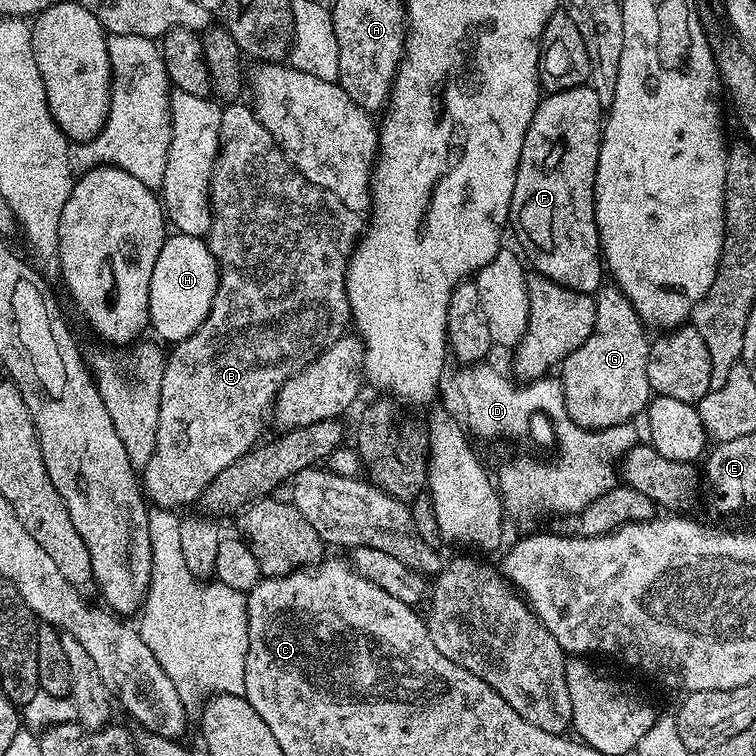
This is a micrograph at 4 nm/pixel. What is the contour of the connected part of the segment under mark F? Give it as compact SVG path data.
M581 86L579 88L567 88L561 92L549 92L540 101L540 105L534 110L534 118L526 130L526 142L522 142L522 158L518 162L516 171L516 185L512 195L512 211L510 213L510 228L516 231L516 236L520 239L520 244L524 247L523 255L527 263L532 264L537 273L562 286L566 286L575 292L587 292L595 294L600 291L602 281L600 281L600 272L602 276L602 253L600 250L600 235L598 226L594 218L594 178L598 170L598 150L600 149L600 134L602 131L602 109L598 102L598 94L590 86Z

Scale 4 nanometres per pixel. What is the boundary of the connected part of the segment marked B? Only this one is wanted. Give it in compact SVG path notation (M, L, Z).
M228 102L223 105L220 113L220 152L216 156L216 166L212 173L212 187L210 199L212 201L212 229L208 231L208 249L214 254L217 264L220 266L220 281L214 302L210 306L210 314L204 325L190 338L186 338L181 344L175 345L167 353L164 373L162 374L162 390L160 391L160 409L158 410L158 434L154 454L150 462L142 468L142 488L147 499L157 508L170 508L180 510L183 504L195 505L200 495L230 466L230 462L238 462L247 452L257 447L261 439L260 431L264 428L264 419L269 419L273 411L276 398L281 388L296 372L301 372L307 364L313 363L320 353L326 351L330 345L339 340L349 331L352 311L346 294L346 270L348 269L348 257L352 249L356 247L357 240L362 235L362 220L346 202L338 202L330 190L314 186L302 173L284 157L283 150L278 142L262 126L262 122L256 117L247 103Z

